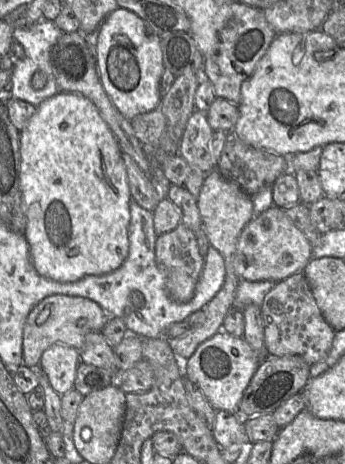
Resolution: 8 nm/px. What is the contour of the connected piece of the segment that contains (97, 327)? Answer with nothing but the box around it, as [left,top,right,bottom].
[23,295,109,369]

